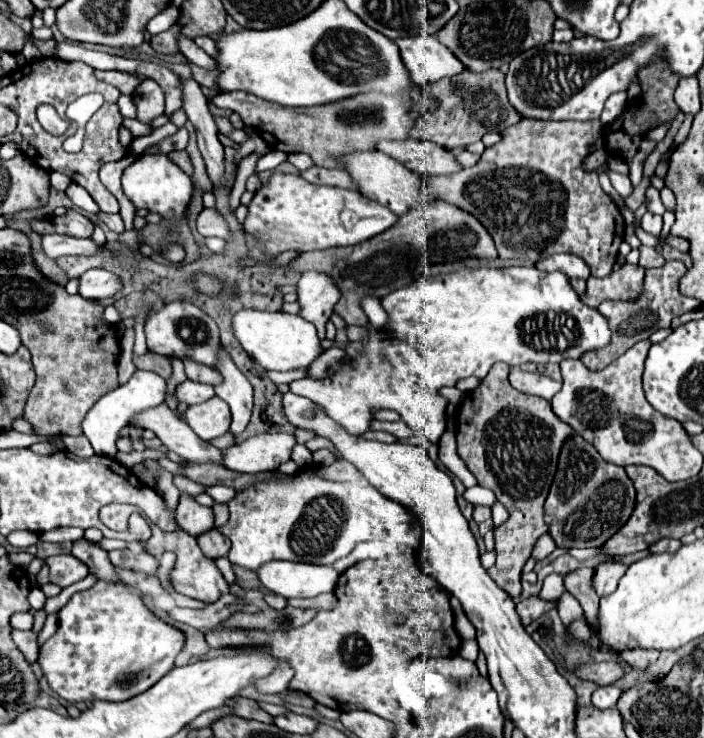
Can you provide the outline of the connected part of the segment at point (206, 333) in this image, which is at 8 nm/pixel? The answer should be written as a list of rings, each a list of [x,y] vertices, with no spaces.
[[[187,300],[167,302],[161,310],[155,310],[145,320],[145,334],[147,334],[147,348],[157,354],[173,356],[173,358],[193,358],[205,366],[215,366],[217,350],[221,348],[219,328],[203,310]]]

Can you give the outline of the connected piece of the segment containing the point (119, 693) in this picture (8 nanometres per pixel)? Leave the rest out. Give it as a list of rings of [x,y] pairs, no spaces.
[[[95,582],[85,592],[77,592],[59,610],[57,632],[41,646],[39,666],[49,682],[49,686],[67,702],[87,702],[87,700],[129,700],[145,690],[149,690],[157,680],[161,680],[181,652],[185,636],[153,616],[137,594],[131,594],[123,582],[109,586],[109,582]]]

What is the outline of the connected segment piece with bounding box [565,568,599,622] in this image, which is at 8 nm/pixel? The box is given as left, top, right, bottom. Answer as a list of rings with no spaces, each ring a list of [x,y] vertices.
[[[579,568],[567,574],[565,586],[571,596],[575,596],[585,612],[585,616],[593,622],[597,618],[597,606],[599,606],[599,596],[593,590],[593,574],[595,568]]]

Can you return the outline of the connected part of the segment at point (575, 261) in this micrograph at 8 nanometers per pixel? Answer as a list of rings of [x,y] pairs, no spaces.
[[[553,254],[549,258],[539,260],[535,268],[545,272],[563,272],[567,278],[587,280],[591,276],[589,266],[585,266],[585,262],[581,262],[581,258],[577,258],[575,254]]]

